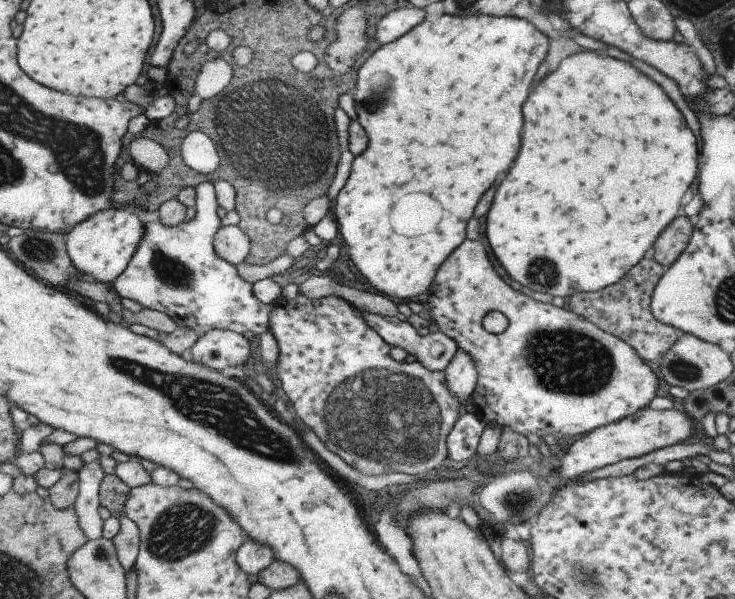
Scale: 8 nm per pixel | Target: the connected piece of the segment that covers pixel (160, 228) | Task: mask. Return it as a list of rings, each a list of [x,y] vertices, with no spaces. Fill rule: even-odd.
[[[203,181],[194,187],[194,217],[188,221],[169,228],[157,223],[147,225],[145,240],[137,248],[132,262],[125,272],[113,282],[114,290],[123,298],[138,302],[142,308],[151,308],[163,312],[181,326],[192,328],[202,337],[215,329],[230,330],[241,334],[265,334],[269,332],[274,304],[265,304],[254,292],[254,284],[245,282],[234,264],[226,261],[216,252],[216,234],[220,231],[221,218],[217,214],[220,204],[217,200],[215,185],[211,181]]]

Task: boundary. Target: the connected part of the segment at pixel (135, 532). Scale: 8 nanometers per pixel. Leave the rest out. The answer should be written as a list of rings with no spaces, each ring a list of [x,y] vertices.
[[[127,514],[116,516],[122,522],[119,534],[112,538],[117,554],[120,556],[121,566],[125,572],[133,570],[137,557],[140,553],[141,538],[140,528]]]

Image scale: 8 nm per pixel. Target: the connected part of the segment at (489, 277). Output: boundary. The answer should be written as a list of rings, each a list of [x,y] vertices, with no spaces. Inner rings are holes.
[[[479,238],[476,241],[467,239],[452,255],[449,255],[445,264],[441,264],[440,271],[437,272],[436,282],[429,288],[427,295],[433,322],[435,322],[435,329],[445,332],[447,336],[451,336],[451,338],[457,342],[459,350],[463,349],[465,352],[469,352],[471,358],[475,360],[475,364],[477,364],[475,368],[477,368],[479,373],[479,382],[478,388],[475,388],[475,392],[472,395],[473,408],[476,408],[474,411],[476,415],[480,416],[481,420],[489,427],[496,424],[501,430],[506,427],[522,436],[536,434],[540,438],[543,438],[550,434],[555,438],[559,438],[559,440],[571,438],[571,436],[581,436],[581,434],[588,435],[598,428],[636,415],[637,412],[643,410],[645,406],[651,402],[651,398],[653,398],[655,392],[657,392],[657,378],[655,378],[655,374],[653,374],[653,372],[649,370],[649,366],[641,360],[642,356],[632,345],[621,340],[621,337],[599,328],[599,326],[593,324],[593,321],[579,316],[579,314],[573,312],[571,309],[565,310],[565,308],[557,307],[555,304],[538,302],[526,296],[523,292],[511,288],[511,286],[499,276],[499,272],[495,270],[493,262],[491,262],[491,258],[489,258],[489,254],[487,254],[487,250],[485,250],[485,246],[483,246],[483,242],[480,242]],[[495,310],[504,314],[508,319],[507,328],[499,334],[487,332],[487,330],[483,328],[484,314]]]

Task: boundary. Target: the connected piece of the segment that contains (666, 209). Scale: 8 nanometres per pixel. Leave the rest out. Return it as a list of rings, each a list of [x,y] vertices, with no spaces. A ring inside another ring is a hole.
[[[585,51],[568,56],[561,62],[559,70],[555,70],[539,86],[535,86],[533,96],[529,96],[529,100],[525,102],[525,136],[521,152],[507,178],[501,182],[493,208],[486,218],[486,238],[492,252],[513,280],[535,292],[567,298],[576,293],[597,292],[613,286],[641,262],[643,254],[651,248],[659,232],[677,216],[681,194],[685,192],[687,184],[693,182],[697,172],[695,156],[697,146],[691,130],[657,83],[629,62],[609,57],[600,51]]]

